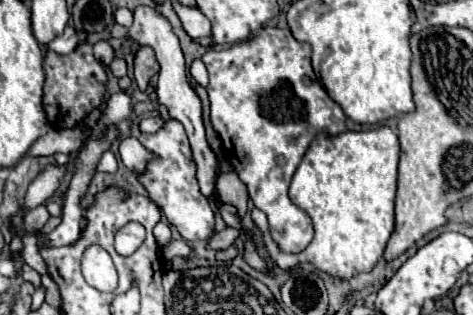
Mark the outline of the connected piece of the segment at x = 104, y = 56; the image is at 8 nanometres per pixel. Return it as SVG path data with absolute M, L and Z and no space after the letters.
M98 41L98 43L94 45L94 57L96 57L100 63L110 65L112 59L114 59L114 49L112 49L112 45L110 45L108 41Z

